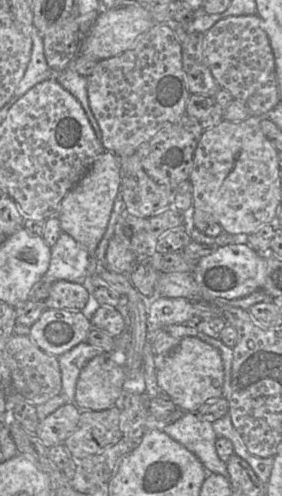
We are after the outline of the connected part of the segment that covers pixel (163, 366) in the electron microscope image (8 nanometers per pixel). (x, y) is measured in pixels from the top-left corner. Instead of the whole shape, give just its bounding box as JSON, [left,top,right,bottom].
[154,337,224,413]

